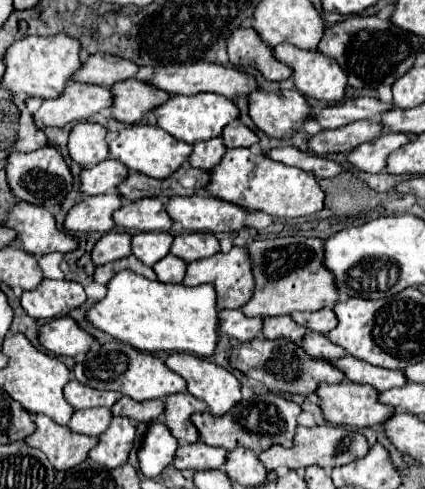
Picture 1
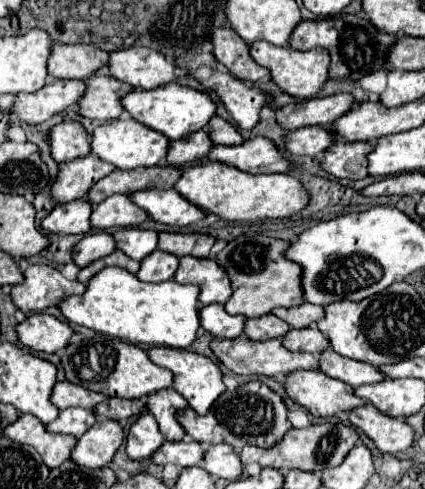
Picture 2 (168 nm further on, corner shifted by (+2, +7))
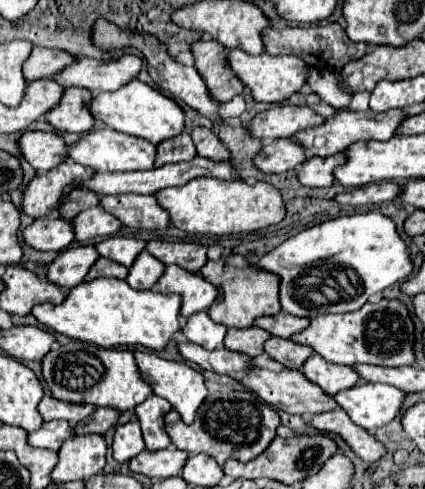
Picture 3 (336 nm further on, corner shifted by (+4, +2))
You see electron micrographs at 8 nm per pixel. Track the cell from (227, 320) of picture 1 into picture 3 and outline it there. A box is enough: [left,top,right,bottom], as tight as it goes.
[181,311,227,349]

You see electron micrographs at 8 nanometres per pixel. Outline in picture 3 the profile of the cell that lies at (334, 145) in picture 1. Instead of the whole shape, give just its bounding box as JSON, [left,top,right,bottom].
[253,139,305,173]

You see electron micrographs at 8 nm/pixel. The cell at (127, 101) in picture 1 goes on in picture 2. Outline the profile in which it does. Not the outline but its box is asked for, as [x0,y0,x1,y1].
[79,74,133,122]

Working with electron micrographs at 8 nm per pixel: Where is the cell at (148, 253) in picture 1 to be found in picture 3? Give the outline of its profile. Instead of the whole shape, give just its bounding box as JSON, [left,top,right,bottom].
[97,235,145,267]

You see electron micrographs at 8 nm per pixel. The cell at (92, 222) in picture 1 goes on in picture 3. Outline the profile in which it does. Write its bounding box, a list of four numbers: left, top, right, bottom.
[23,219,75,251]

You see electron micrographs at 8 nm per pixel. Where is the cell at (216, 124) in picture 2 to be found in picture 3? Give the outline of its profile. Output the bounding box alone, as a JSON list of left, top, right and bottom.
[191,127,229,161]

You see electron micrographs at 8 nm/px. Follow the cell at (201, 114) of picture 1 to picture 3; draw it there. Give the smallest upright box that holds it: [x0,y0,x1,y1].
[89,79,185,145]

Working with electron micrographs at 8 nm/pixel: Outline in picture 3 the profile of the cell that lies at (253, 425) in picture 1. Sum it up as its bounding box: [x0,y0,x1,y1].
[165,389,279,465]

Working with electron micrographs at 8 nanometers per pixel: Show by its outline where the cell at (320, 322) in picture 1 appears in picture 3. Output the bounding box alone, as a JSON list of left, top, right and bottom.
[255,313,309,339]

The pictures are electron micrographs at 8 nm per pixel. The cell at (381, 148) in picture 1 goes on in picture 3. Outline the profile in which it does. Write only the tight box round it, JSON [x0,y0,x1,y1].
[297,153,345,187]

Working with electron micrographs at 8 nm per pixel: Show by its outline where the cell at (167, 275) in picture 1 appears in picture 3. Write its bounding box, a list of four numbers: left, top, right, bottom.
[127,251,165,289]

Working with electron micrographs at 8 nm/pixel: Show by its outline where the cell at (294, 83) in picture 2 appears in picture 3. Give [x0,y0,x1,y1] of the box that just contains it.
[227,49,307,103]

